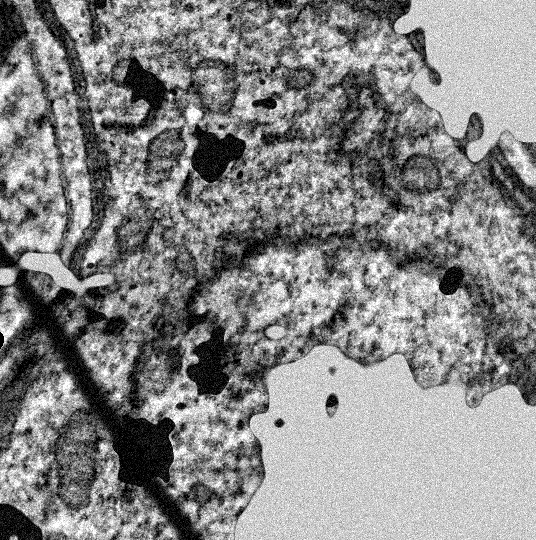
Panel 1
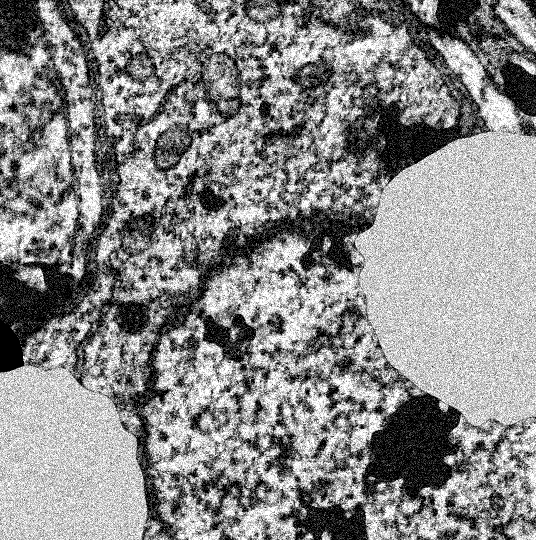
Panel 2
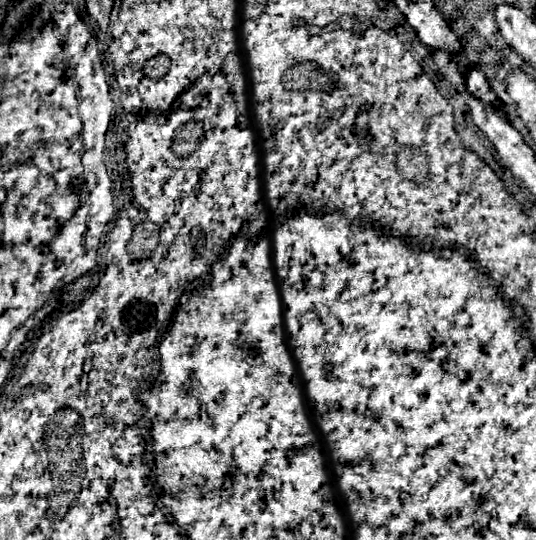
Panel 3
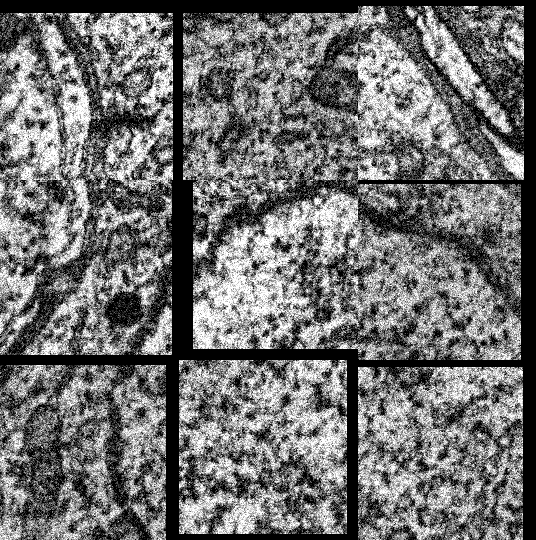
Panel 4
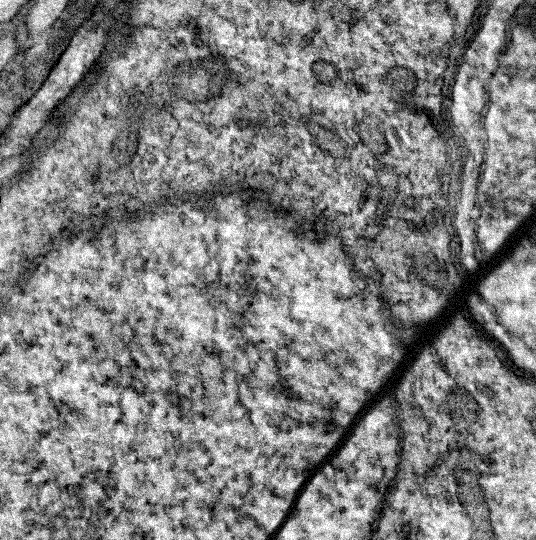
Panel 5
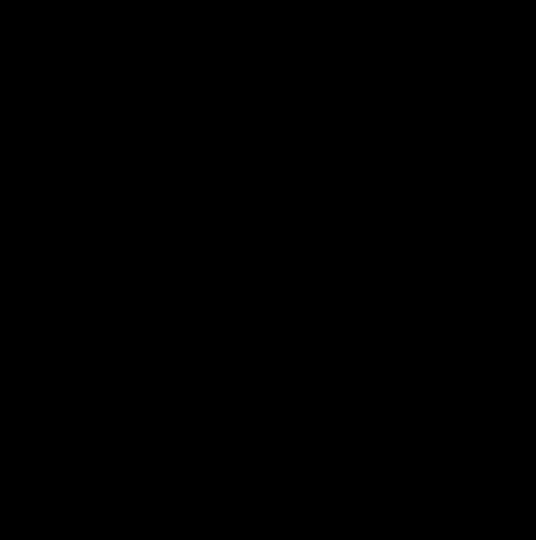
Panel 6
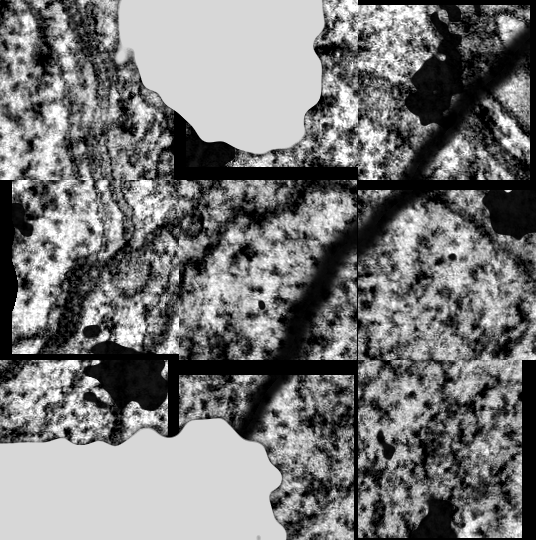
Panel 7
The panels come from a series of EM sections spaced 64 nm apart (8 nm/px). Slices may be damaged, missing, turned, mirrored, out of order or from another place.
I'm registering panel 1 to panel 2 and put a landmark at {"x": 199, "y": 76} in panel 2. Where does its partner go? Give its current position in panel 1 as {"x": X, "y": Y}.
{"x": 189, "y": 82}

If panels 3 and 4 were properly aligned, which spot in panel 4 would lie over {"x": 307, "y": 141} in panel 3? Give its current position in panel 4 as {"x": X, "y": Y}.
{"x": 328, "y": 152}

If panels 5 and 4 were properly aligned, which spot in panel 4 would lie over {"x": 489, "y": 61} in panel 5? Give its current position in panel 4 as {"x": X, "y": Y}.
{"x": 54, "y": 63}

